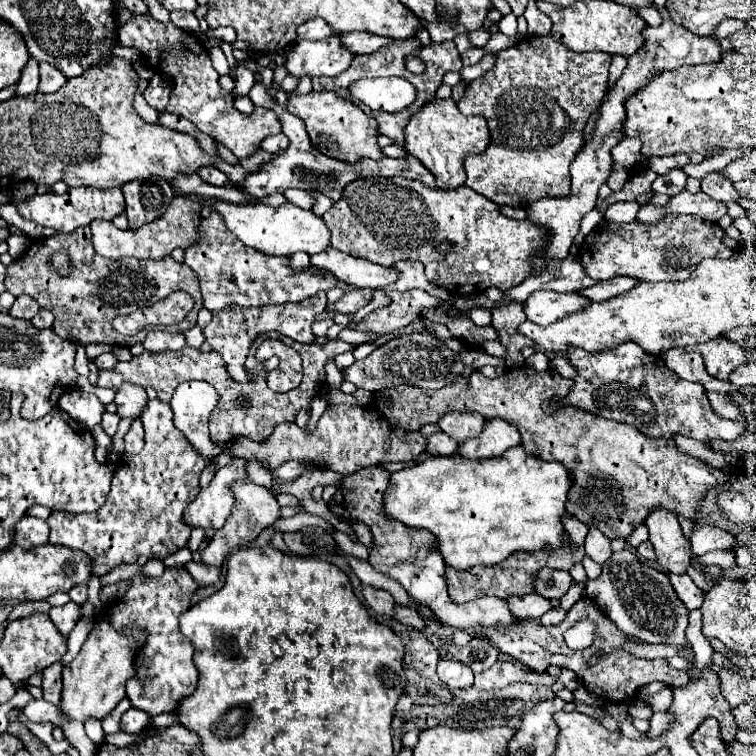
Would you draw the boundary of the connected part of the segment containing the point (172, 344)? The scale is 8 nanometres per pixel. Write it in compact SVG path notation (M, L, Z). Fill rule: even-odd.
M151 330L147 332L147 338L143 346L151 352L161 352L161 350L179 350L185 344L185 334L183 332L163 332L163 330Z

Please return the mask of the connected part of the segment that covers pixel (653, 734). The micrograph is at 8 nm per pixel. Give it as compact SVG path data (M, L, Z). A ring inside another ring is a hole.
M669 710L663 712L653 712L651 720L649 720L649 738L659 738L663 732L667 732L671 728L671 722L675 722L675 716Z

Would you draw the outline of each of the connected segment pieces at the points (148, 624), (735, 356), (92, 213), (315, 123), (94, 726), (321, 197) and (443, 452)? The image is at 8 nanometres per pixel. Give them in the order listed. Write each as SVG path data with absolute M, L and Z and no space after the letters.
M165 568L159 578L145 578L137 574L131 578L133 584L123 598L109 606L111 616L107 618L115 628L143 628L147 632L147 642L137 654L137 674L127 682L127 698L139 710L153 716L163 712L175 712L179 702L191 696L197 688L199 670L193 662L193 644L179 632L179 616L189 610L191 596L199 588L193 578L181 568Z
M725 336L713 338L705 344L697 344L693 346L693 350L697 350L703 356L707 372L719 380L727 380L729 374L749 358L749 350L731 342Z
M69 188L67 194L33 194L25 200L15 202L15 208L25 220L33 220L39 226L49 226L59 232L71 232L79 226L89 226L93 220L111 220L125 210L121 188Z
M311 90L309 94L291 94L287 100L287 110L305 122L311 144L321 154L347 162L357 158L373 158L373 160L383 158L383 152L377 146L377 122L371 116L367 116L359 106L355 106L351 100L345 100L335 92Z
M89 716L89 718L85 720L85 732L87 732L87 736L89 736L95 744L101 744L101 740L103 740L103 736L105 736L105 732L103 732L103 728L101 728L101 720L97 720L97 718L93 718L93 716Z
M311 191L310 195L315 200L315 203L311 209L312 212L317 216L322 217L323 214L325 214L325 212L329 211L331 208L332 201L330 198L318 191Z
M437 432L427 438L427 450L437 456L451 456L457 452L457 442L445 432Z

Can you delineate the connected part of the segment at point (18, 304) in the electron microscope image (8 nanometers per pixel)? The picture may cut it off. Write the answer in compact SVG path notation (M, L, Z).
M19 296L9 310L11 316L23 318L23 320L31 320L37 312L39 312L39 304L31 296Z

